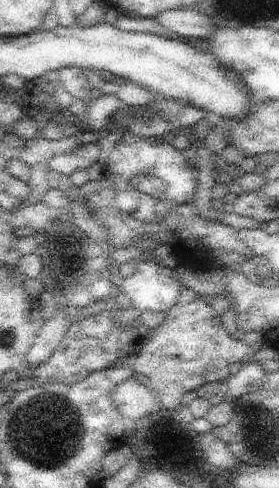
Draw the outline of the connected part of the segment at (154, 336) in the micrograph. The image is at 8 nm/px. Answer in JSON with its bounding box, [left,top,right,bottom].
[130,286,256,413]

